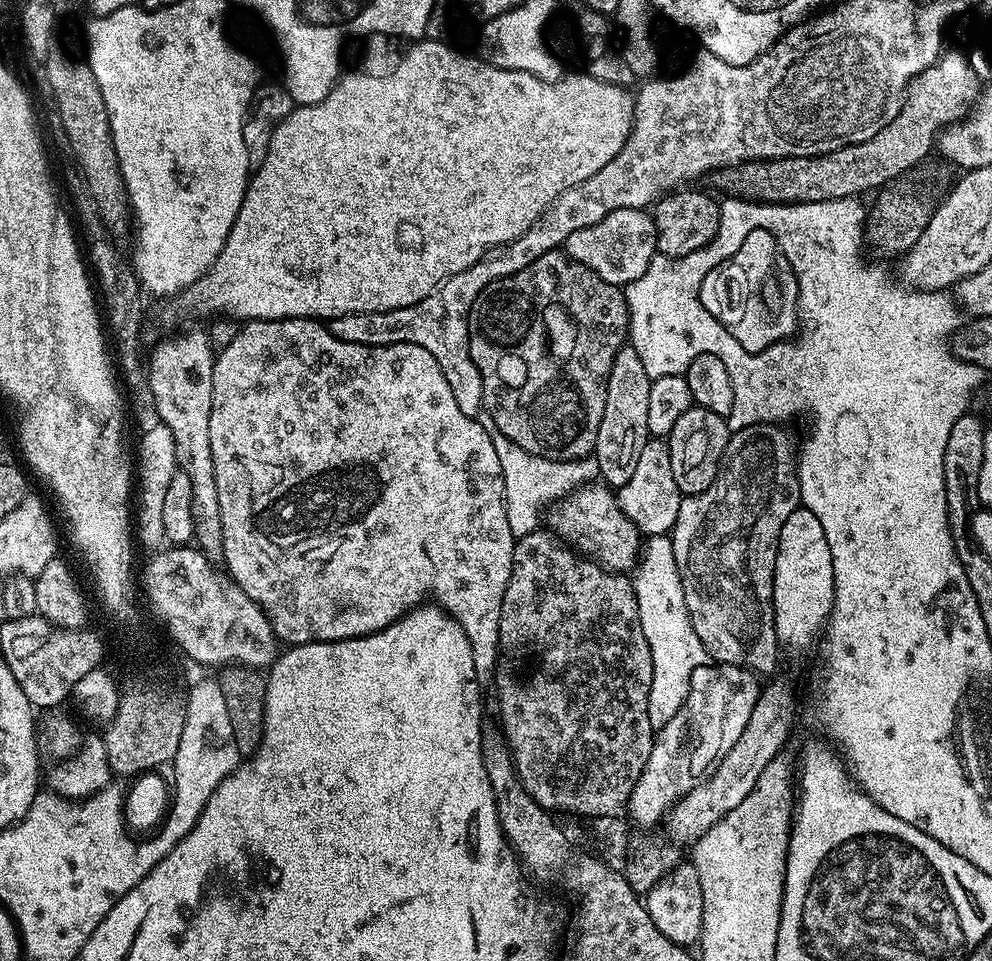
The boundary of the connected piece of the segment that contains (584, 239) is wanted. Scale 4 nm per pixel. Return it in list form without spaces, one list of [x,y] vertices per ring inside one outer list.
[[[642,208],[614,210],[614,214],[606,214],[602,222],[594,222],[594,226],[586,226],[570,234],[562,248],[582,266],[594,270],[598,278],[611,284],[627,286],[646,274],[652,257],[657,255],[656,222]]]

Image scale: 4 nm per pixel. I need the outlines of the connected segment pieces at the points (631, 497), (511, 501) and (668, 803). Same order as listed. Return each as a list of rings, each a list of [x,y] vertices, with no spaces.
[[[651,437],[648,440],[642,448],[630,482],[624,483],[617,491],[617,500],[623,513],[638,526],[643,535],[661,536],[671,533],[677,522],[683,496],[678,490],[678,484],[674,482],[669,448],[663,439]]]
[[[482,408],[476,419],[489,434],[490,440],[494,444],[494,450],[497,451],[498,462],[501,463],[503,474],[507,522],[510,523],[512,536],[517,539],[537,531],[538,522],[544,516],[542,507],[549,507],[581,485],[591,483],[599,477],[600,471],[595,455],[586,456],[580,460],[561,461],[542,458],[540,455],[531,455],[516,443],[511,442],[494,426],[494,420],[488,411]]]
[[[697,664],[688,683],[684,705],[655,733],[650,758],[646,758],[642,778],[638,778],[627,808],[636,812],[640,820],[659,825],[673,804],[707,780],[726,754],[730,754],[742,730],[746,730],[754,702],[760,697],[760,680],[757,673],[741,664]]]

